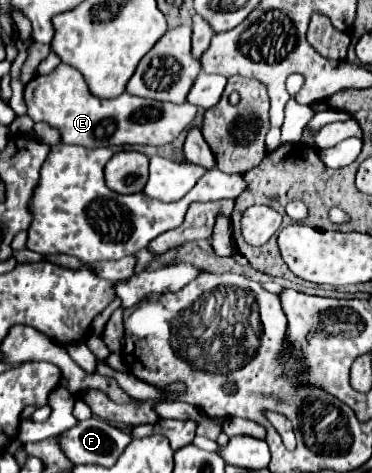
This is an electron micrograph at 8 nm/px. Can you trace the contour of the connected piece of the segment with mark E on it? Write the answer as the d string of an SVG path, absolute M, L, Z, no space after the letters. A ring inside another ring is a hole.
M63 63L55 67L49 75L37 75L25 85L25 103L29 107L27 115L33 121L45 121L51 127L57 127L63 135L63 143L83 145L83 147L109 147L109 145L135 145L135 143L137 145L165 145L165 143L175 141L181 131L187 131L197 115L197 107L191 103L175 105L175 103L163 103L155 99L133 97L129 93L123 93L121 97L115 97L115 99L91 97L81 73Z

